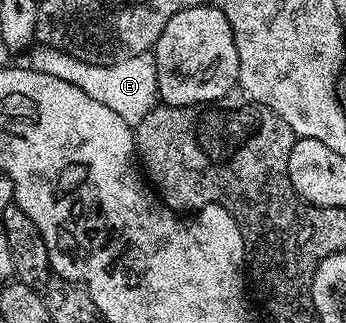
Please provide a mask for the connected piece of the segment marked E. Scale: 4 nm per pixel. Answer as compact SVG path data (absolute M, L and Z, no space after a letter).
M37 44L31 50L30 67L42 75L54 75L54 79L64 79L74 87L82 87L90 99L98 99L98 103L106 103L114 115L118 115L128 125L135 127L150 110L158 104L158 75L156 74L156 59L151 52L139 53L133 57L125 56L122 61L96 65L92 61L80 61L59 47Z

